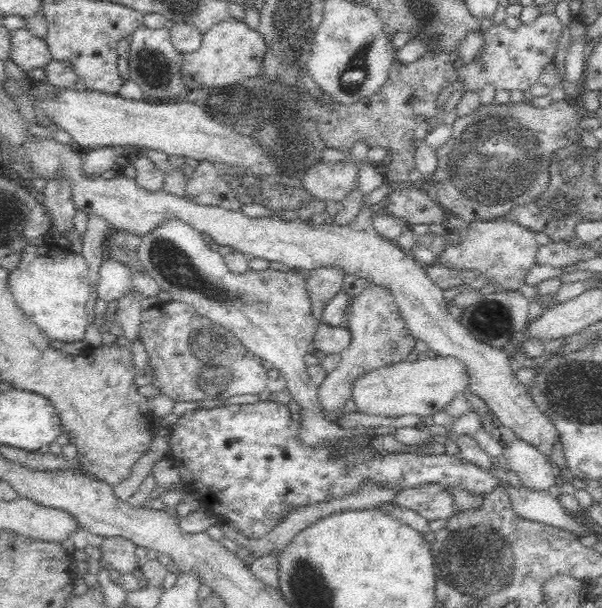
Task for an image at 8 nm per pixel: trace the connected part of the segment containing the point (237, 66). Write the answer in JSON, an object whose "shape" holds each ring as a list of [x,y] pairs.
{"shape":[[[234,18],[222,20],[202,34],[200,46],[194,52],[182,54],[180,80],[188,90],[228,88],[242,80],[258,78],[262,58],[264,58],[264,40],[258,34],[258,30],[252,30],[244,22],[238,22]]]}

